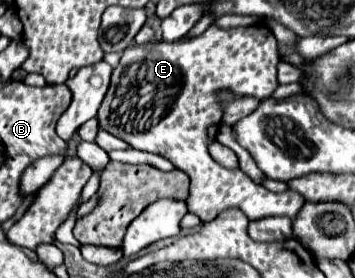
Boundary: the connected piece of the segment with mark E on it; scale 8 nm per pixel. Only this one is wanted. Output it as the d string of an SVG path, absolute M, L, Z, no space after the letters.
M264 23L236 29L208 27L194 39L134 45L126 49L120 65L112 71L110 89L96 115L102 129L126 141L130 147L158 153L170 159L176 169L186 171L192 181L186 203L190 213L196 213L202 221L212 221L228 207L242 209L248 219L272 215L294 219L306 203L306 199L292 189L272 193L254 183L240 169L224 169L208 153L208 145L220 123L220 105L216 101L218 89L264 99L278 87L278 43L272 31L264 27Z

